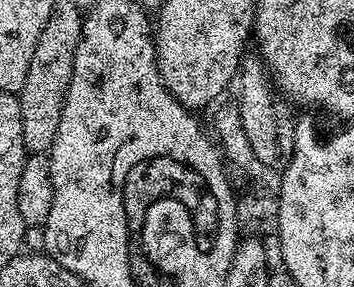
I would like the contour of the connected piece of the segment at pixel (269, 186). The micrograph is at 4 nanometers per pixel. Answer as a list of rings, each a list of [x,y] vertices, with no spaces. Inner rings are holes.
[[[231,107],[216,119],[215,133],[218,148],[221,150],[226,164],[232,170],[235,168],[243,176],[243,193],[241,189],[237,197],[240,218],[245,222],[246,228],[248,225],[251,228],[248,230],[262,240],[268,270],[282,270],[283,260],[281,259],[281,239],[279,238],[280,174],[276,170],[265,167],[265,163],[261,163],[261,159],[257,159],[257,155],[253,152],[253,143],[249,143],[249,139],[245,135],[245,127],[241,127],[241,115],[238,108]]]

